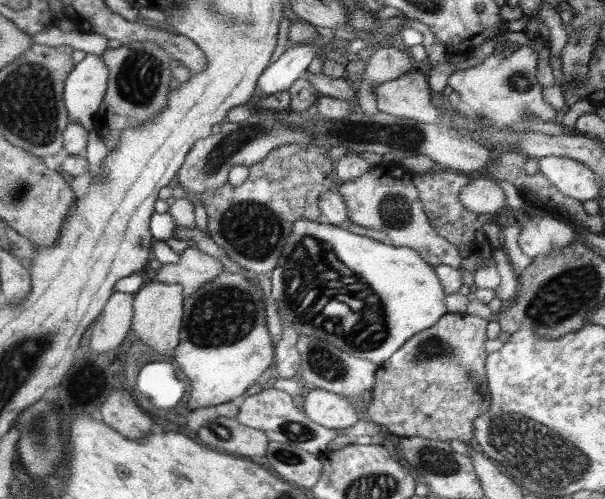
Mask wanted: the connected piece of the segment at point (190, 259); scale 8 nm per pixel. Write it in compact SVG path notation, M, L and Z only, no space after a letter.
M188 247L179 255L178 262L162 264L162 267L155 271L156 281L181 285L184 297L190 296L200 286L224 272L222 262L201 251L199 247Z

